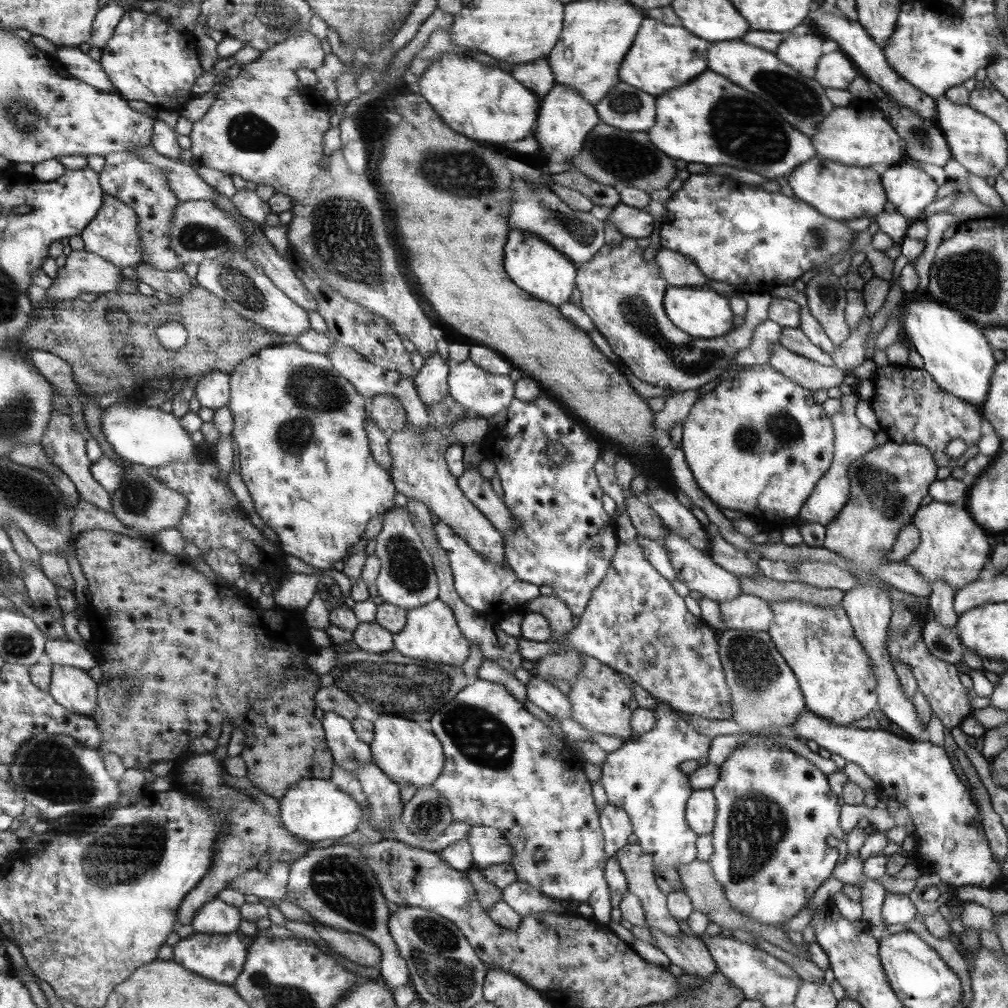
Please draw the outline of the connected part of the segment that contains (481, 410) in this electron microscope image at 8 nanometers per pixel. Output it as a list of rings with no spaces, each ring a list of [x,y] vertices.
[[[470,359],[464,362],[450,364],[449,368],[449,395],[460,405],[468,410],[473,416],[494,416],[502,410],[507,410],[515,398],[515,382],[509,375],[499,375],[484,370]]]

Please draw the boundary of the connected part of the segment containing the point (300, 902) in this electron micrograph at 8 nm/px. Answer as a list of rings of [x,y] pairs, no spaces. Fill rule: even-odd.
[[[342,844],[342,845],[330,845],[329,847],[327,848],[312,848],[311,850],[307,850],[307,852],[305,852],[303,854],[303,856],[301,856],[299,858],[299,860],[297,860],[296,862],[292,862],[290,864],[290,870],[289,870],[289,881],[288,881],[288,884],[287,884],[287,896],[285,896],[285,898],[282,898],[281,900],[276,900],[275,901],[275,904],[277,906],[279,906],[280,902],[282,902],[282,900],[287,900],[287,901],[291,901],[292,903],[294,904],[297,904],[300,908],[304,908],[304,910],[306,910],[306,912],[308,912],[308,914],[311,914],[311,916],[318,922],[322,923],[322,925],[325,925],[325,926],[328,926],[328,927],[332,927],[333,929],[343,929],[344,931],[350,931],[350,932],[353,932],[353,933],[362,933],[366,938],[369,938],[374,944],[376,944],[376,946],[379,946],[379,949],[382,951],[382,960],[381,960],[381,963],[379,964],[378,968],[375,970],[377,973],[379,973],[379,976],[382,977],[382,979],[385,981],[386,983],[386,986],[387,986],[387,989],[390,991],[390,992],[394,992],[396,990],[396,988],[400,988],[400,986],[404,986],[404,984],[409,984],[411,982],[411,973],[410,971],[408,970],[408,967],[407,967],[407,961],[406,960],[402,960],[402,955],[401,954],[398,954],[398,950],[396,950],[396,943],[394,942],[394,938],[392,938],[392,935],[390,933],[390,926],[389,926],[389,914],[388,914],[388,908],[386,908],[386,904],[384,904],[384,897],[385,895],[383,894],[383,891],[382,891],[382,887],[379,885],[379,881],[378,879],[375,877],[375,873],[374,871],[371,870],[371,867],[367,865],[367,862],[365,861],[365,858],[363,857],[363,854],[361,854],[361,852],[355,848],[355,845],[354,844]]]

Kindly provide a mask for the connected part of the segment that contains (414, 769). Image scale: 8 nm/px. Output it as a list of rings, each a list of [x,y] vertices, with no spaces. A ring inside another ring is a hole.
[[[378,714],[378,719],[373,722],[375,726],[374,740],[369,744],[372,753],[372,762],[376,763],[380,770],[384,771],[388,778],[392,779],[404,792],[417,790],[422,787],[430,787],[433,782],[443,774],[444,753],[443,743],[432,732],[422,730],[415,720],[400,718],[399,715]]]

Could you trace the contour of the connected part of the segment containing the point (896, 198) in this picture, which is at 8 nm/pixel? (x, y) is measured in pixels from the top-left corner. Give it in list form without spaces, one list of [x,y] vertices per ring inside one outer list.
[[[894,164],[883,167],[883,186],[887,199],[898,214],[914,221],[934,201],[939,184],[921,167]]]

